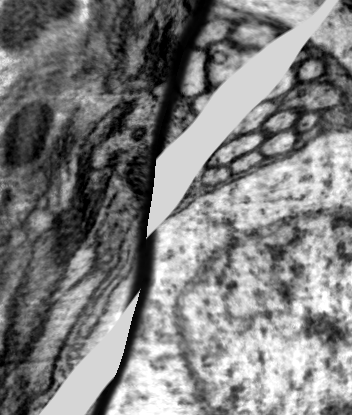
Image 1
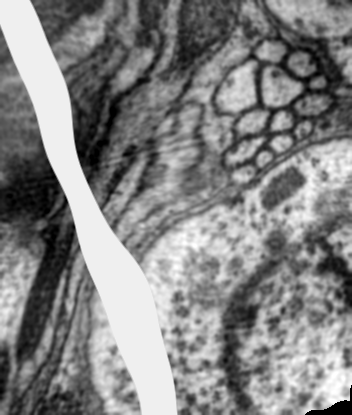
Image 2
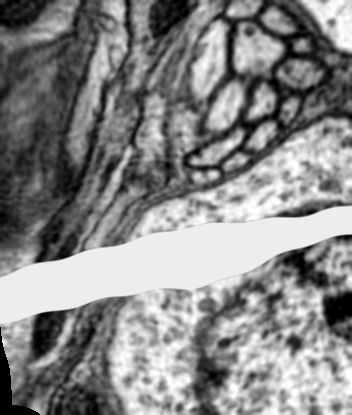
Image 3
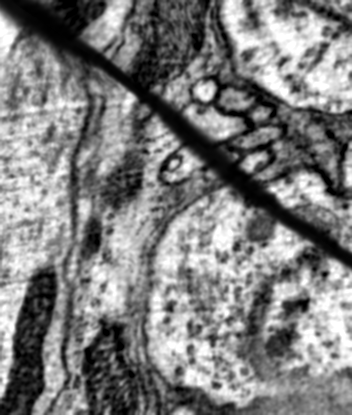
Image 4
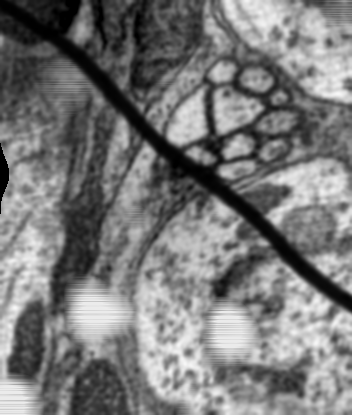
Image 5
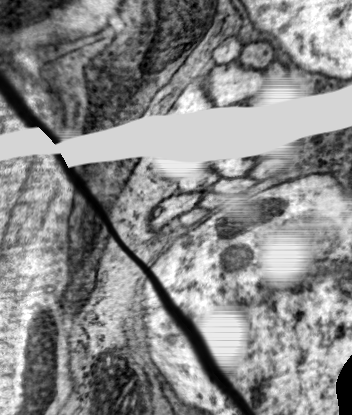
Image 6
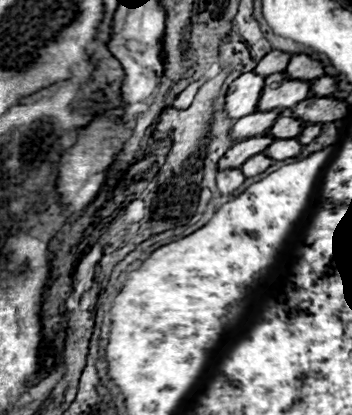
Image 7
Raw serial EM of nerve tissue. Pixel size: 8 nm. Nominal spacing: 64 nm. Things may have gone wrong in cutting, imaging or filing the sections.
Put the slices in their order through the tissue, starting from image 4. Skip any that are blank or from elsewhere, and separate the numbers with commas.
4, 6, 5, 2, 3, 7, 1

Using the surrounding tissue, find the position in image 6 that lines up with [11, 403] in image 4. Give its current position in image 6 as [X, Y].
[24, 413]

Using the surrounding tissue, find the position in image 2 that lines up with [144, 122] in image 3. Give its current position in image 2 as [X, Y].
[172, 129]

